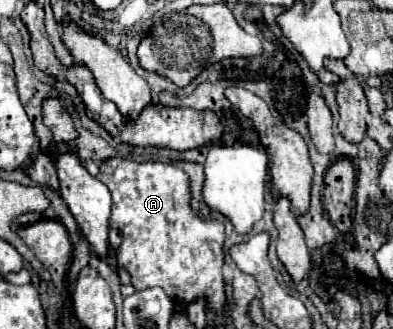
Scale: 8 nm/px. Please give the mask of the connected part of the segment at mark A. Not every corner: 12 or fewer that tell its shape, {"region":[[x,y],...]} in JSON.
{"region":[[108,158],[136,290],[224,306],[224,224],[170,162]]}

